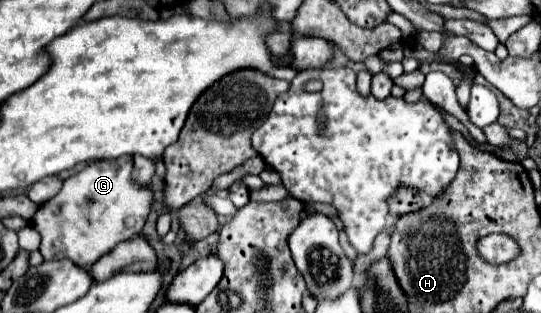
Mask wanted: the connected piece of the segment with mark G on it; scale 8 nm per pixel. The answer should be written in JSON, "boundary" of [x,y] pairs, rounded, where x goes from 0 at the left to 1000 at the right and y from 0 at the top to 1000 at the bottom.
{"boundary":[[[244,505],[181,511],[129,562],[115,607],[70,665],[59,696],[59,722],[78,754],[74,812],[81,831],[129,824],[144,850],[170,850],[214,780],[262,741],[285,652],[285,620],[277,588],[255,588],[244,569],[244,543]]]}

